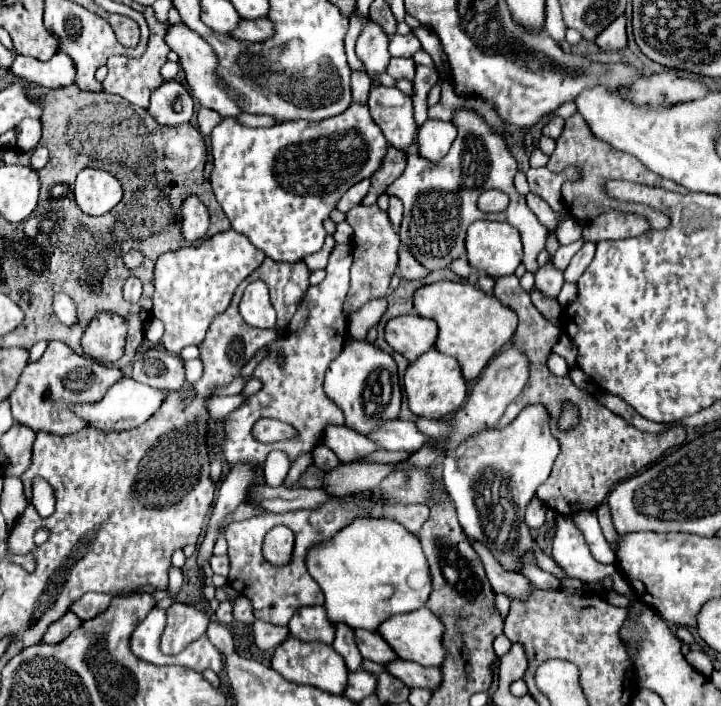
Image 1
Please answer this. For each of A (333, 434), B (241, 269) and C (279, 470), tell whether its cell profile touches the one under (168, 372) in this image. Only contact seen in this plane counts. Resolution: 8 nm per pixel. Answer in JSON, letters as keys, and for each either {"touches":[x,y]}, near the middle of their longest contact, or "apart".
{"A":"apart","B":{"touches":[169,351]},"C":"apart"}

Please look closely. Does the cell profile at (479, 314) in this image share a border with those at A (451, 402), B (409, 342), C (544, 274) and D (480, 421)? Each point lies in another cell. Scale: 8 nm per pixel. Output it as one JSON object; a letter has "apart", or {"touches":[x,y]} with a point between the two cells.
{"A":{"touches":[454,359]},"B":{"touches":[434,321]},"C":"apart","D":{"touches":[490,360]}}

